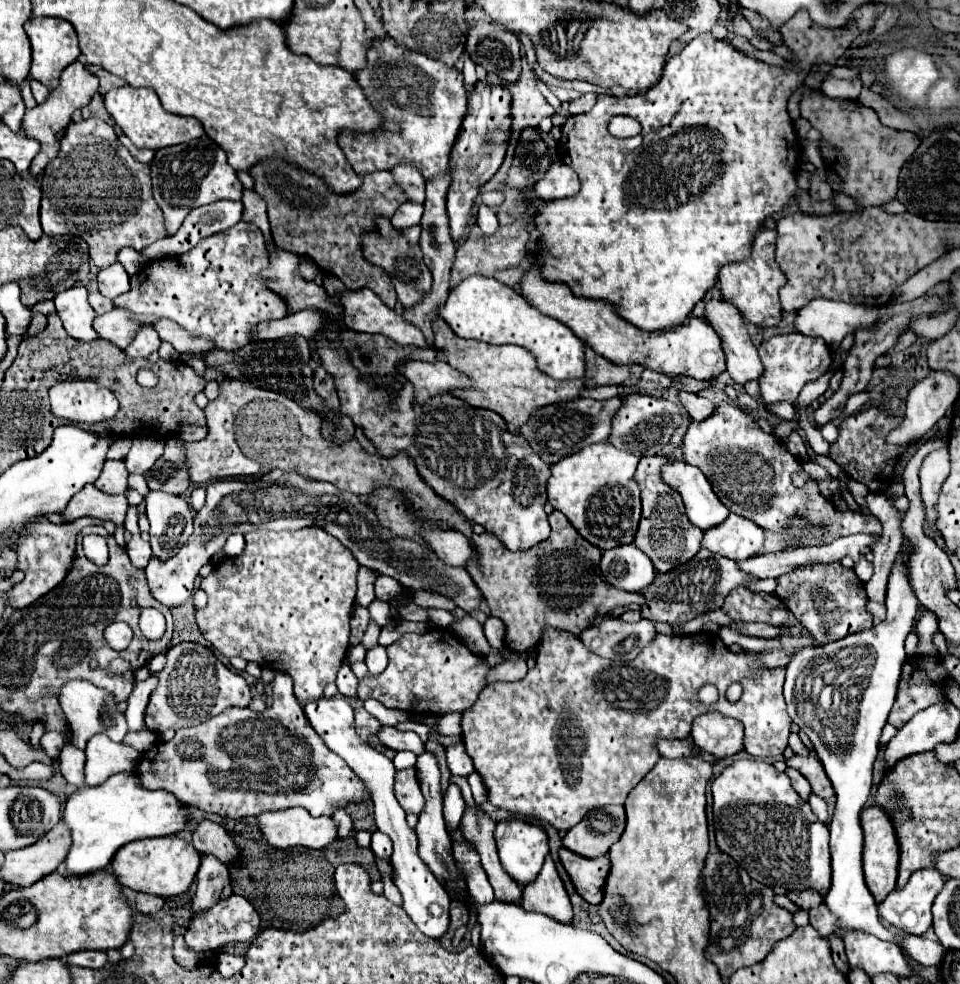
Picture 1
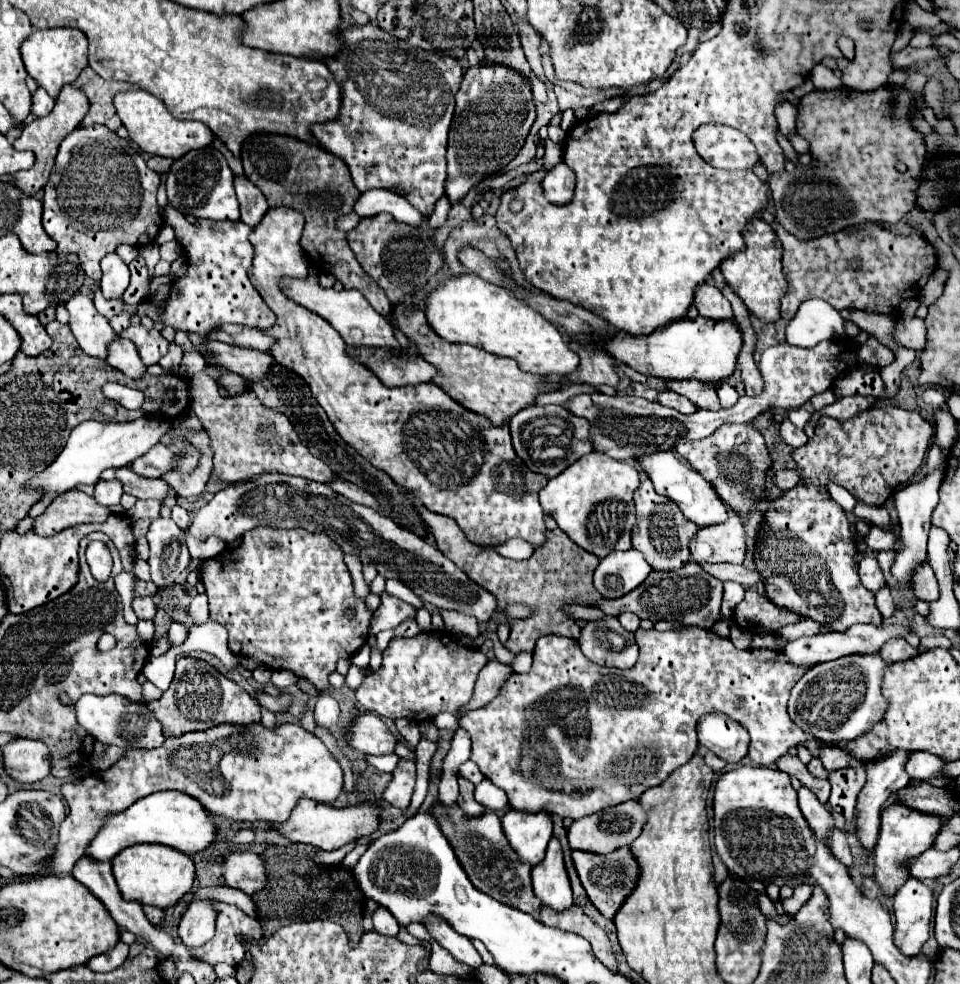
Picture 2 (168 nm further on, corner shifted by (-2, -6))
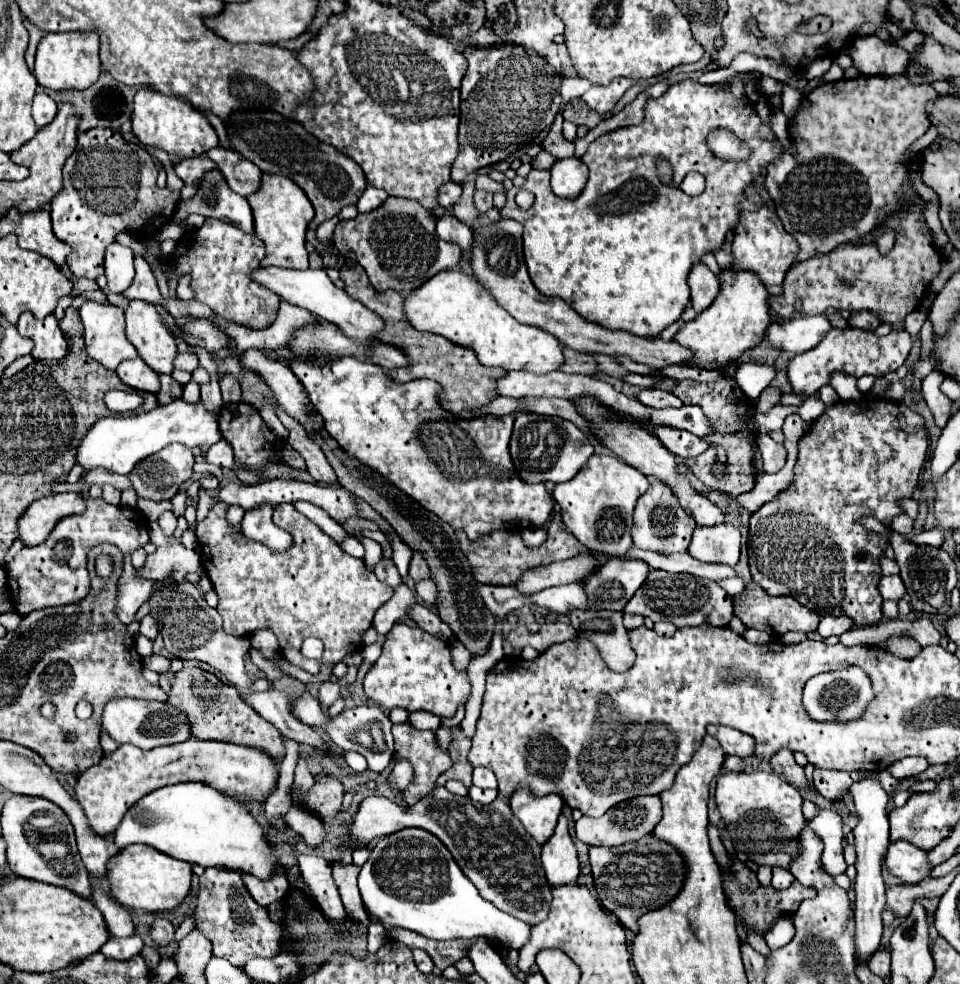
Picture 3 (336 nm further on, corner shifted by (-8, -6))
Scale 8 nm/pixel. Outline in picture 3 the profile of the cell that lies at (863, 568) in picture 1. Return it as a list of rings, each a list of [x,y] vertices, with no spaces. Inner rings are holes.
[[[881,576],[879,592],[887,600],[901,600],[905,594],[905,586],[903,586],[901,576]]]

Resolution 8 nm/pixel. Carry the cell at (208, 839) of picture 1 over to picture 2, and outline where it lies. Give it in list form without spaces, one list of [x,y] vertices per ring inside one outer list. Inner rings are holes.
[[[233,852],[223,860],[225,884],[245,894],[261,892],[267,886],[267,870],[259,854],[255,852]]]

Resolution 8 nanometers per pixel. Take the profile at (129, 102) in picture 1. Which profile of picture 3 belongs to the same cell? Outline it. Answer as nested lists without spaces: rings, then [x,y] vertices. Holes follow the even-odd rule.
[[[141,88],[135,94],[131,122],[133,122],[133,134],[139,138],[141,144],[161,148],[179,158],[193,158],[219,146],[219,138],[213,126],[199,110],[191,108],[185,100],[179,100],[175,96],[163,96],[157,90]]]

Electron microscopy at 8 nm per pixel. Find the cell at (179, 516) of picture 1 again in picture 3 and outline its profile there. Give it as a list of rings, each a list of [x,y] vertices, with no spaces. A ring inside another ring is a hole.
[[[157,522],[149,526],[149,538],[157,550],[147,558],[139,576],[149,580],[183,582],[189,572],[201,574],[201,558],[191,548],[185,548],[175,536],[165,536]]]

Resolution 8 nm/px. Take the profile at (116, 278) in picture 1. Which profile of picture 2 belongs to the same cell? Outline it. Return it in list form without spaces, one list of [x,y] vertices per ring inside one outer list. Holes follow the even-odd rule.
[[[111,252],[101,260],[101,270],[103,270],[103,278],[101,278],[103,296],[105,298],[121,298],[129,286],[127,264],[119,258],[117,252]]]

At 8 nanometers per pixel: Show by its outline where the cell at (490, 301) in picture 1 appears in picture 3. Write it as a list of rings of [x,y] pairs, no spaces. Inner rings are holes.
[[[459,270],[439,272],[419,286],[419,290],[405,298],[405,312],[417,330],[439,334],[459,346],[475,350],[479,362],[485,366],[547,374],[559,370],[565,362],[561,344],[553,334],[511,318],[479,280]]]

